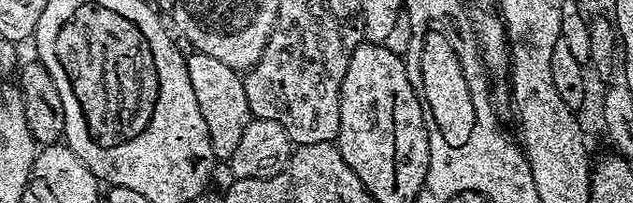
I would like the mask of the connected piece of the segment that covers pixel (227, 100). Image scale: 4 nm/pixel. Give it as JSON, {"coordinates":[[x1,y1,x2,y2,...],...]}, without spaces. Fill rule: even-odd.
{"coordinates":[[192,51,190,55,186,57,189,82,193,86,197,106,201,106,201,118,205,118,205,127,209,129,209,142,213,146,213,154,216,161,230,162,241,137,245,134,245,126,249,126,253,119,249,110,249,98,245,98,243,76,234,68,225,66,225,62,212,58,210,54]]}

